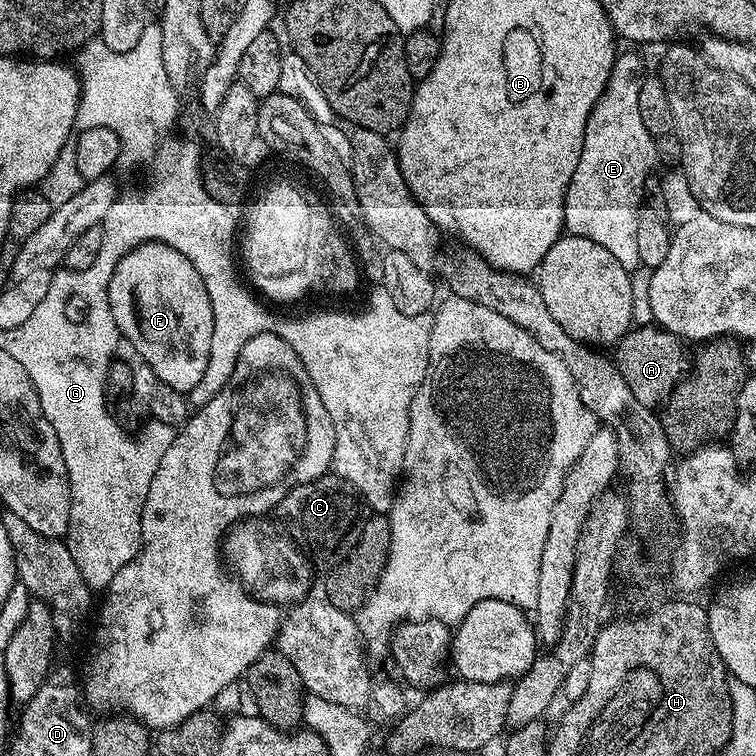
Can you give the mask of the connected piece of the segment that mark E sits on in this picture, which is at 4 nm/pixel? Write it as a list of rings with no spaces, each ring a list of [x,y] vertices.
[[[621,51],[617,55],[614,66],[610,70],[610,78],[604,87],[604,93],[598,98],[586,122],[582,154],[578,158],[574,178],[570,178],[568,183],[564,199],[564,232],[567,235],[580,235],[582,238],[590,238],[591,241],[598,242],[603,249],[610,250],[619,265],[631,274],[636,272],[635,268],[641,267],[638,258],[638,218],[642,211],[640,199],[646,195],[646,188],[640,184],[640,180],[649,183],[652,167],[656,164],[658,144],[656,140],[648,144],[648,139],[652,135],[650,130],[646,130],[646,122],[632,124],[632,120],[628,120],[628,116],[620,116],[620,112],[628,112],[628,108],[638,107],[638,90],[645,75],[644,64],[634,53]]]

